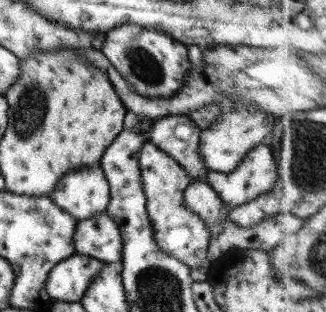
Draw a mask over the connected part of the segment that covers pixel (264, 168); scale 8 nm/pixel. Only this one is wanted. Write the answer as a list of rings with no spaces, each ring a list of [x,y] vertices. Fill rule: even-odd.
[[[265,143],[258,144],[230,173],[208,172],[204,181],[230,210],[266,193],[276,177],[274,156]]]

